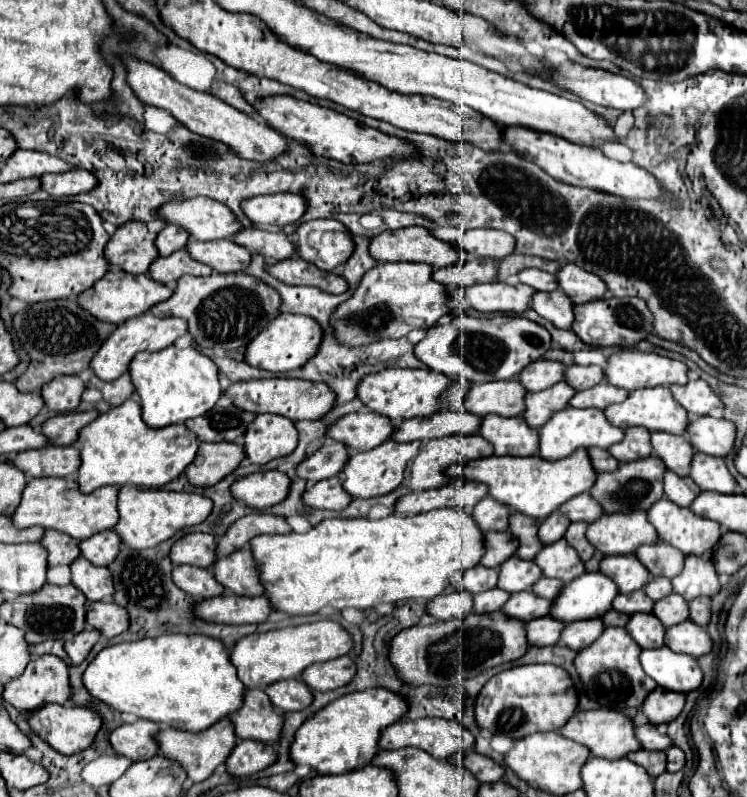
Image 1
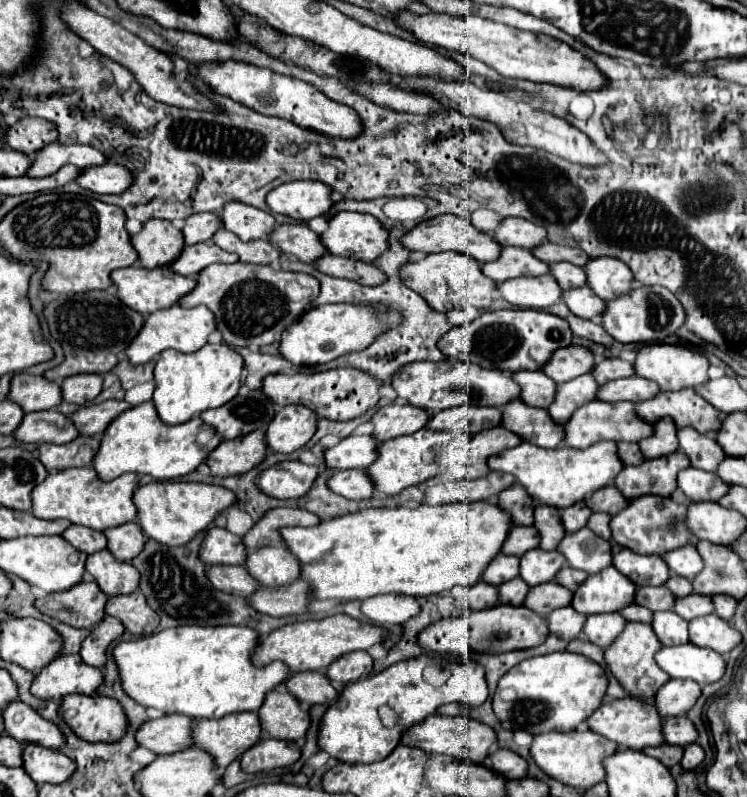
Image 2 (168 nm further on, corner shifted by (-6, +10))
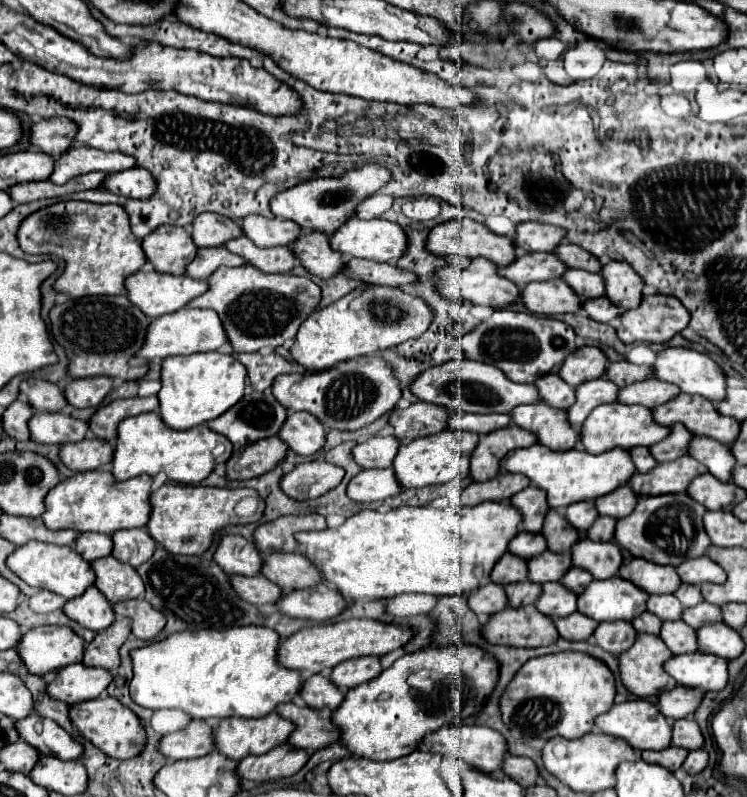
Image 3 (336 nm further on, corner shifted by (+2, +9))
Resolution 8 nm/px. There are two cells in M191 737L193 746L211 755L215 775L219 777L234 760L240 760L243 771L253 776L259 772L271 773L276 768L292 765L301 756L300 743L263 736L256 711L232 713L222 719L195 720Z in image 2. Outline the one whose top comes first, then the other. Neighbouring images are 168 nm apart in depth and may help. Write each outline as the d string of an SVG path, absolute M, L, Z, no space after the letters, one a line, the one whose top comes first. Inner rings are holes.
M256 711L232 713L230 716L222 717L222 719L195 720L191 737L193 746L211 755L215 765L215 775L219 777L224 774L226 767L232 761L240 760L244 752L264 738Z
M264 737L243 753L240 763L243 771L253 776L292 765L300 756L300 743Z

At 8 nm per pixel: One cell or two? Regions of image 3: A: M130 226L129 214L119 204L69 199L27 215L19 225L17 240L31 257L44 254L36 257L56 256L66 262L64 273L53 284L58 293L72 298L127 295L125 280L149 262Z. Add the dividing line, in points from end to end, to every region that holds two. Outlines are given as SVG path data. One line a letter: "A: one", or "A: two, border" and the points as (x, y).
A: one

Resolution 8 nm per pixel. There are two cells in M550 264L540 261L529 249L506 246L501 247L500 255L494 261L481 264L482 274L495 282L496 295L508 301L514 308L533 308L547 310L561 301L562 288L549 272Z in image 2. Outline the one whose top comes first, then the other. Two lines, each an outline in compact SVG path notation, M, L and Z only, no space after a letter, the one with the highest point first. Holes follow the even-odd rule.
M506 246L501 247L497 259L481 264L481 271L494 282L500 282L517 277L544 275L550 267L549 263L534 257L529 249Z
M550 272L495 282L495 292L514 308L538 310L547 310L557 301L561 301L563 293Z

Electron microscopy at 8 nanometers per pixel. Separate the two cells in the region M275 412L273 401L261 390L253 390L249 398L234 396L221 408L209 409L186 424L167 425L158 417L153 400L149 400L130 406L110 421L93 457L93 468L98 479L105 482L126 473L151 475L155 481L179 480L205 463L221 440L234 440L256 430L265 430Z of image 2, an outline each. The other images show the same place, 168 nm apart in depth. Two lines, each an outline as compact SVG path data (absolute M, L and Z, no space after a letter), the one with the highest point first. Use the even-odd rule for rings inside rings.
M253 390L250 397L238 397L221 408L201 413L205 425L213 427L221 440L234 440L256 430L265 430L273 420L276 406L261 390Z
M149 400L130 406L110 421L93 457L93 468L98 479L105 482L126 473L151 475L155 481L179 480L205 463L219 443L221 438L216 430L205 425L200 416L193 417L186 424L167 425L158 417L153 400Z

